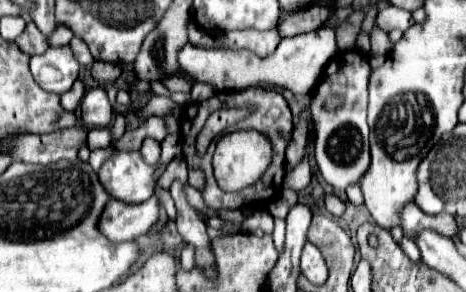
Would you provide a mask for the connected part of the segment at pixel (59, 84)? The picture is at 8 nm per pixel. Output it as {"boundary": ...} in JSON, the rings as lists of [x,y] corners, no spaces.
{"boundary":[[[71,46],[47,48],[45,54],[31,56],[31,74],[43,90],[63,94],[71,90],[79,76],[79,62]]]}

